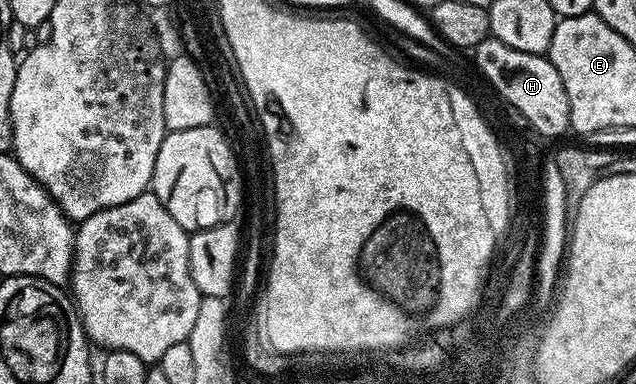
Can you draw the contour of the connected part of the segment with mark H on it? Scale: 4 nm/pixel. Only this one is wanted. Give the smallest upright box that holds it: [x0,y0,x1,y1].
[473,38,570,136]

